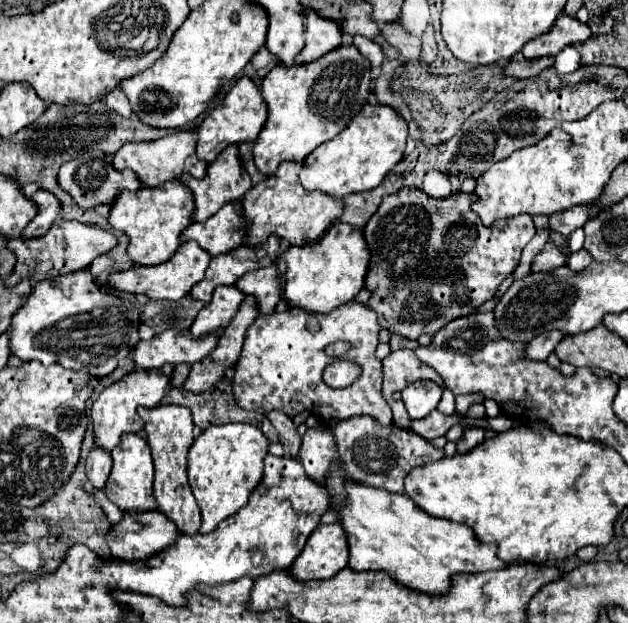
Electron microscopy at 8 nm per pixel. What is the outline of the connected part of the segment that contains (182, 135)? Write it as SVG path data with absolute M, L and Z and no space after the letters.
M180 130L170 136L150 140L150 142L128 142L114 154L112 164L116 170L136 172L138 180L144 186L160 186L168 180L180 178L180 174L184 174L184 172L192 174L194 178L204 178L206 164L202 160L198 160L198 156L196 156L196 142L198 142L196 130Z

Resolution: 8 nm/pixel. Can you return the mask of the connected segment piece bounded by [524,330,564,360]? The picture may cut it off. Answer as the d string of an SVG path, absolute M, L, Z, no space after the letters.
M548 332L548 334L540 334L540 338L532 338L532 342L528 342L526 344L526 352L524 352L524 356L526 358L534 358L534 360L546 360L550 354L552 354L552 350L554 350L554 346L560 342L564 338L564 334L560 334L560 332Z

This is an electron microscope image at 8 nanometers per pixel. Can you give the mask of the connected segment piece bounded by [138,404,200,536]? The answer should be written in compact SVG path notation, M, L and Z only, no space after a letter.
M156 406L152 410L138 410L140 418L144 420L144 434L152 448L156 478L154 478L154 494L158 500L158 508L162 514L166 514L178 530L184 534L196 534L200 528L200 508L196 504L196 498L192 494L192 488L188 484L186 476L186 454L194 440L192 436L192 414L186 406Z

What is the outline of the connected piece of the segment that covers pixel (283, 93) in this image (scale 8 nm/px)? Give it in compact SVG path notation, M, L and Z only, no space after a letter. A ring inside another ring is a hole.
M344 44L324 54L324 58L318 58L316 62L306 62L304 66L284 66L284 64L274 66L262 80L260 90L262 90L262 98L268 104L268 120L256 138L254 162L260 172L270 176L278 170L278 166L284 160L304 160L314 148L338 136L344 130L348 118L360 112L360 108L366 104L366 98L370 94L370 62L358 52L356 46ZM328 68L330 68L330 76L322 76L322 72Z

